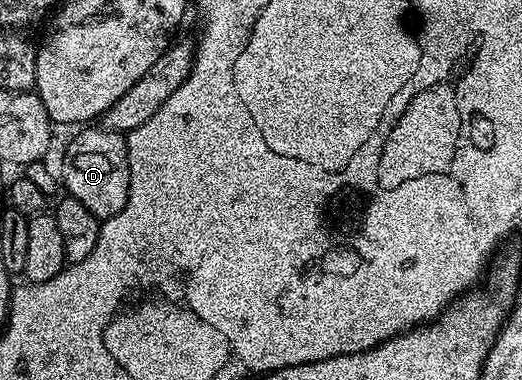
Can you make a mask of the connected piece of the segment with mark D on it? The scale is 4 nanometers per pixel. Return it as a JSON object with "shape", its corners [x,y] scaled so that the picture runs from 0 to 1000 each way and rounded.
{"shape":[[[167,329],[136,366],[121,408],[121,492],[134,521],[155,529],[190,579],[207,576],[247,529],[247,403],[243,361],[234,345],[213,345],[195,329]]]}

